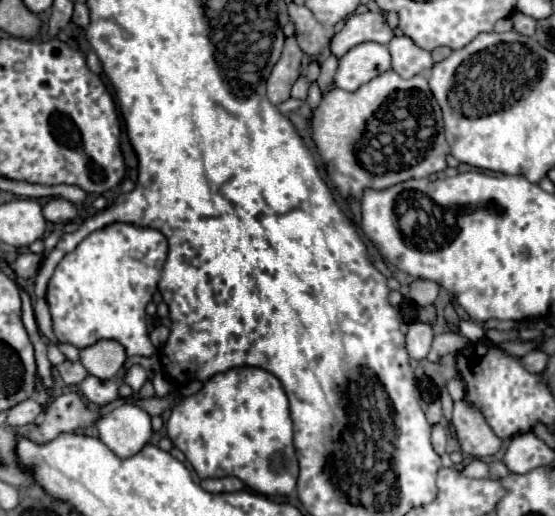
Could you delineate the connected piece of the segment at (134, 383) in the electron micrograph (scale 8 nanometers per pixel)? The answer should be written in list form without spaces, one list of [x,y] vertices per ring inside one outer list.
[[[139,364],[131,366],[131,368],[125,372],[125,376],[123,376],[123,382],[129,384],[135,392],[141,390],[141,386],[145,384],[145,380],[147,380],[147,370],[143,370]]]

